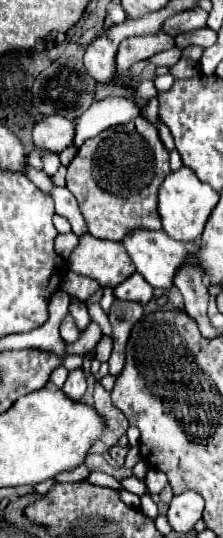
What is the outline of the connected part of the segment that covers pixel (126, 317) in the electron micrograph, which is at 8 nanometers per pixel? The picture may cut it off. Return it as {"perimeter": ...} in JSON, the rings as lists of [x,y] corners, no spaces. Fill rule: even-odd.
{"perimeter":[[[116,299],[110,307],[110,325],[112,325],[112,341],[114,341],[114,349],[112,355],[108,359],[110,363],[110,373],[116,375],[118,369],[122,367],[124,361],[124,347],[130,335],[132,325],[142,317],[144,307],[140,303],[134,301],[120,301]]]}

